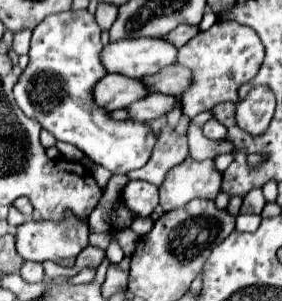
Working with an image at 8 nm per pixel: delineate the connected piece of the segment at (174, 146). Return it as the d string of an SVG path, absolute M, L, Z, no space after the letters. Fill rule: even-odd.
M183 115L177 123L175 129L165 125L157 137L157 142L152 151L152 155L145 167L130 171L130 180L149 181L159 188L165 180L165 173L179 165L187 157L187 127L189 127L189 117Z

